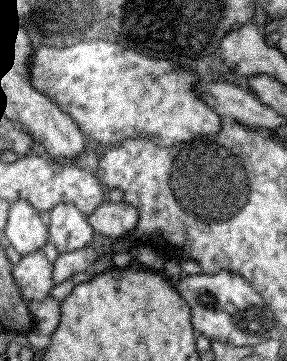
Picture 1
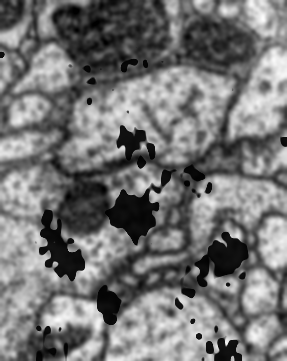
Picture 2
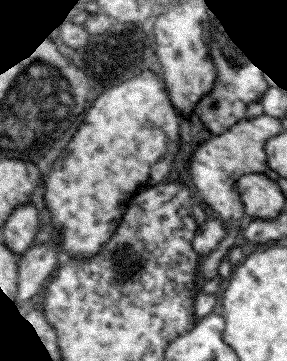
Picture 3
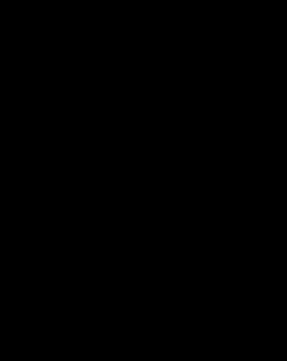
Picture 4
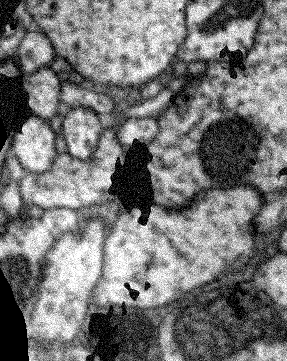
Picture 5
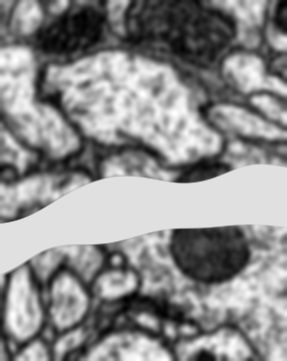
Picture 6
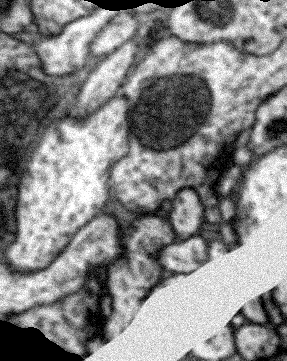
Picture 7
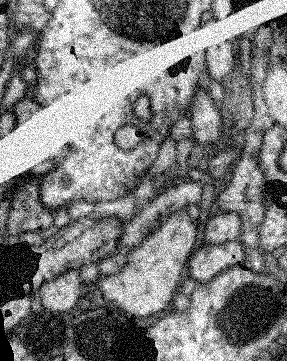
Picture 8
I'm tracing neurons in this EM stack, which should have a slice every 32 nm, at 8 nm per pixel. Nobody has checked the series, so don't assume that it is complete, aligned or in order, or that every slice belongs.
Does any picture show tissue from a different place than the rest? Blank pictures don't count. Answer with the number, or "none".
8

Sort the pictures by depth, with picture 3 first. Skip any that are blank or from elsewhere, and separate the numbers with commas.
3, 2, 5, 6, 1, 7

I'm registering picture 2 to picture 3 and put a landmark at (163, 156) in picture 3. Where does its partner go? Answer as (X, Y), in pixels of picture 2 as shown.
(184, 150)

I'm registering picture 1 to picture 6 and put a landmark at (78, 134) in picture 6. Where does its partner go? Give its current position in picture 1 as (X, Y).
(77, 129)

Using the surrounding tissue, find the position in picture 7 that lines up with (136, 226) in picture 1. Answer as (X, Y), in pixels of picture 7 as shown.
(197, 190)

